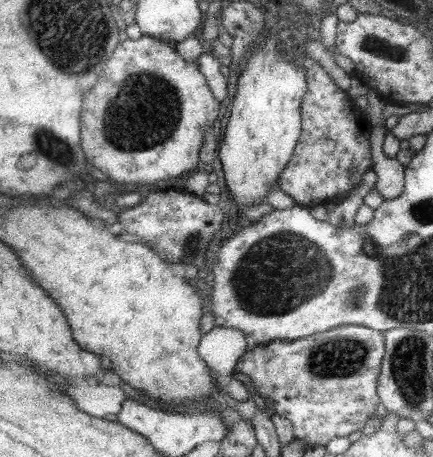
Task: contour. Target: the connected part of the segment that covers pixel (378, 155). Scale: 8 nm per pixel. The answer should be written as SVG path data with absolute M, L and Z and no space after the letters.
M375 127L371 133L370 153L372 153L372 173L376 175L374 190L384 200L394 199L404 188L404 167L395 159L387 158L382 152L382 141L387 130Z

